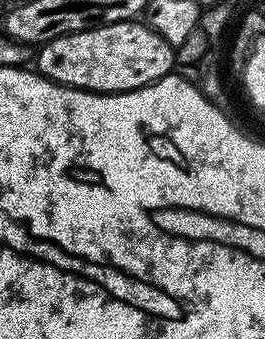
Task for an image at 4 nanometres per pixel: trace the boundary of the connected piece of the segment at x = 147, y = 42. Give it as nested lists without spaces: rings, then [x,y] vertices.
[[[145,22],[113,23],[49,39],[37,48],[36,70],[46,79],[66,87],[79,87],[81,91],[136,91],[165,80],[169,76],[166,74],[175,70],[175,50]]]

